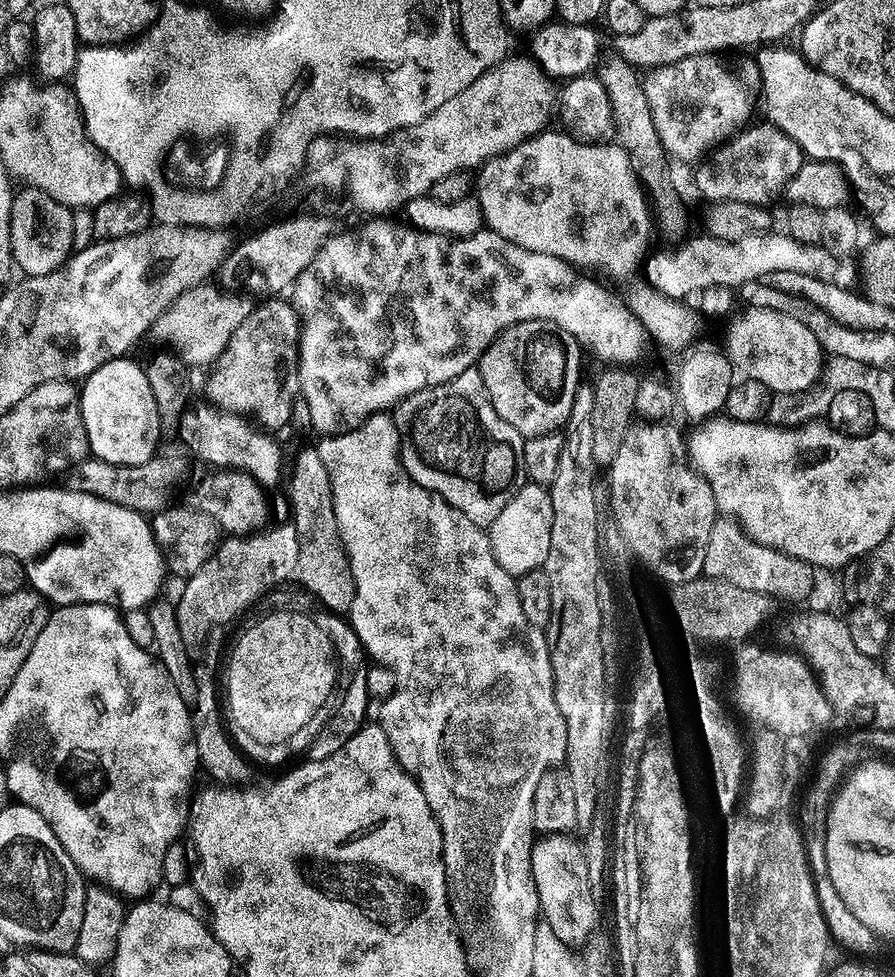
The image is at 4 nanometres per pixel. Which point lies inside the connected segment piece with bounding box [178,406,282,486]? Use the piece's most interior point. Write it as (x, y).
(220, 437)

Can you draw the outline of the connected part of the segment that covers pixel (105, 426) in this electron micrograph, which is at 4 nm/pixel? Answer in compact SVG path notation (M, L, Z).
M132 358L111 360L84 377L78 388L80 401L80 427L84 429L84 442L93 457L118 466L142 466L157 455L156 443L160 440L162 425L145 365L135 364Z

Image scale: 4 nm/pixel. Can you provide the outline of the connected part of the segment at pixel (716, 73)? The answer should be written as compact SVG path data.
M716 54L682 58L673 64L653 68L643 77L654 130L660 145L673 161L699 161L751 121L748 119L752 116L752 108L754 112L753 93L751 96L738 79L728 75L719 59L721 57Z

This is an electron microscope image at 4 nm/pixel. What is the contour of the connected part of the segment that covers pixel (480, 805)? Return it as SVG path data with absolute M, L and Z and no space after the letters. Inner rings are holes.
M377 412L375 416L370 417L368 420L362 421L357 428L351 428L349 432L340 432L337 436L323 437L315 445L318 450L318 454L322 458L322 466L326 468L326 474L330 480L330 486L332 487L332 497L334 498L334 518L338 522L338 530L340 531L340 537L344 543L344 552L348 556L350 562L350 570L352 571L352 577L354 578L354 596L352 598L352 607L348 609L346 616L350 621L352 628L358 634L358 638L362 642L365 653L369 657L372 656L377 665L382 668L389 668L394 678L396 679L396 688L393 690L392 695L387 697L383 701L384 704L380 708L380 716L378 716L378 723L382 726L382 730L386 734L388 739L388 745L392 747L392 753L395 754L396 760L404 768L404 771L412 776L416 780L416 784L422 790L422 794L426 798L426 802L438 826L440 827L440 834L442 836L442 858L444 859L444 886L446 889L446 900L452 910L453 920L462 920L462 922L486 922L486 928L490 924L490 930L486 930L486 940L488 942L530 942L528 938L535 936L535 928L538 923L538 913L540 911L540 903L538 902L538 894L536 893L536 887L534 886L534 878L532 877L532 857L527 847L520 848L524 844L524 839L528 835L533 835L534 821L532 819L532 811L534 810L534 794L538 788L538 782L542 777L549 775L551 764L560 764L564 759L564 751L566 750L566 730L564 723L561 720L561 715L558 714L558 708L553 698L553 690L551 683L551 671L542 667L542 660L536 657L536 652L532 648L528 648L528 640L524 635L530 632L530 626L526 622L526 618L522 614L522 606L518 602L518 594L516 593L516 580L507 572L502 570L502 566L498 566L498 562L494 558L494 554L490 550L490 542L488 541L487 531L481 525L470 522L470 518L466 518L460 513L457 508L450 506L444 501L444 499L436 493L426 490L422 486L418 486L412 481L410 477L404 472L404 464L400 460L400 439L398 438L398 430L396 429L396 421L388 412Z

